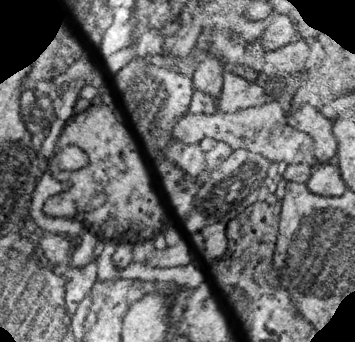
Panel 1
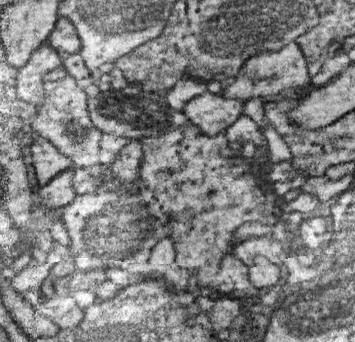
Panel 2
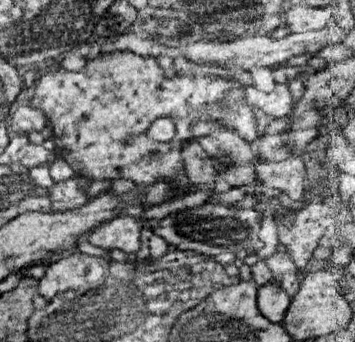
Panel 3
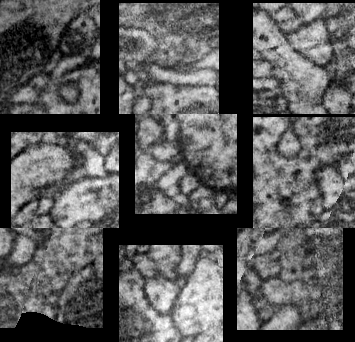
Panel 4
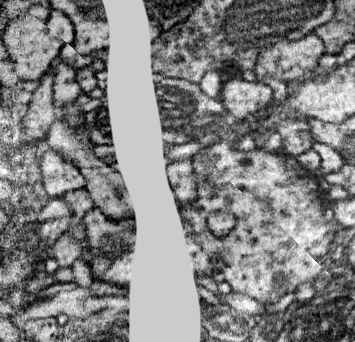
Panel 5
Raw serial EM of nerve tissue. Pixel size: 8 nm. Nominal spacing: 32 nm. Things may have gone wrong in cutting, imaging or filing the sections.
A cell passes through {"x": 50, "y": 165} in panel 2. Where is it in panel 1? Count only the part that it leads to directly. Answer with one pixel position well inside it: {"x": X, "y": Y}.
{"x": 237, "y": 94}

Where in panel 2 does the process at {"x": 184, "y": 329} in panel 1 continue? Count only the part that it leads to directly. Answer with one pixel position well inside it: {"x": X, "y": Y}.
{"x": 269, "y": 74}

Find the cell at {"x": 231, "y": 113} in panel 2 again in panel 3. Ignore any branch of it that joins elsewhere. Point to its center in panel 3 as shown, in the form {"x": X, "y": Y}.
{"x": 123, "y": 232}

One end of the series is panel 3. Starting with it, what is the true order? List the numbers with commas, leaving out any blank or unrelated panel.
3, 5, 4, 1, 2

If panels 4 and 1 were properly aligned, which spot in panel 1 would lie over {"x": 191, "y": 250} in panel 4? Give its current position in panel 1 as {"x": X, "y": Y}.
{"x": 316, "y": 129}

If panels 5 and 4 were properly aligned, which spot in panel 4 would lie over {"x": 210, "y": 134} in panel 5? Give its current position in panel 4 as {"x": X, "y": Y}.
{"x": 285, "y": 216}

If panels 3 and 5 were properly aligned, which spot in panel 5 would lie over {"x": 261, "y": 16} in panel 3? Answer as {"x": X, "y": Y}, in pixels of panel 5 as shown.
{"x": 79, "y": 337}

